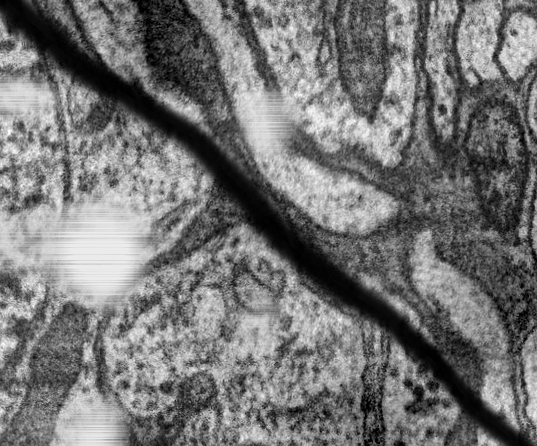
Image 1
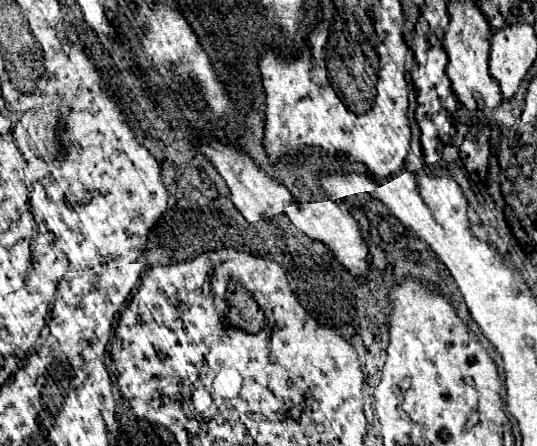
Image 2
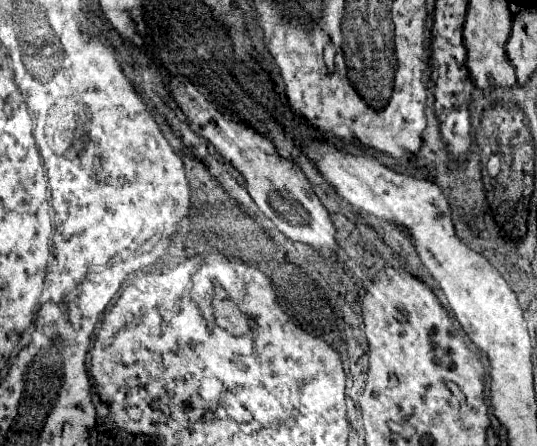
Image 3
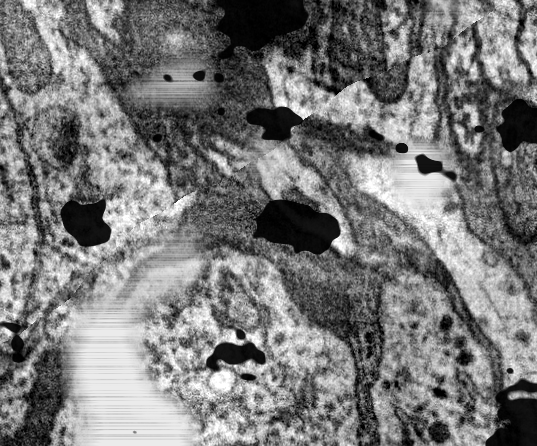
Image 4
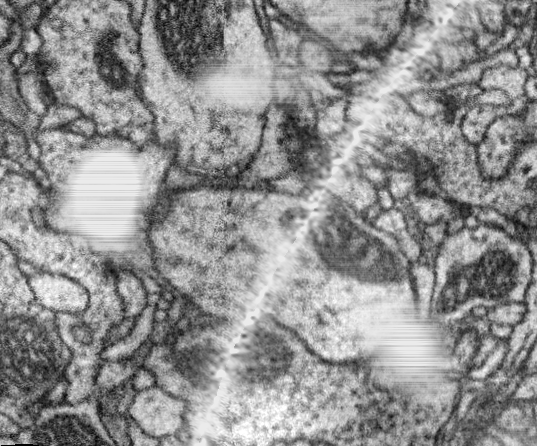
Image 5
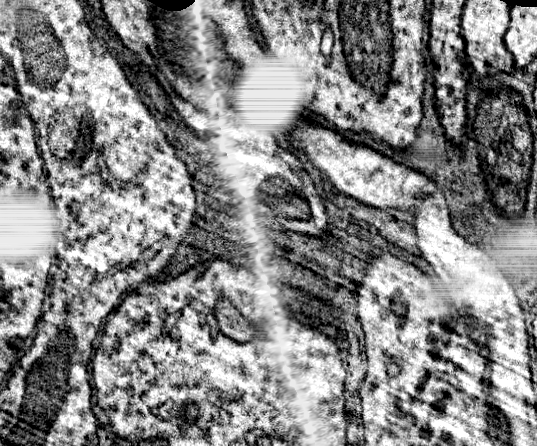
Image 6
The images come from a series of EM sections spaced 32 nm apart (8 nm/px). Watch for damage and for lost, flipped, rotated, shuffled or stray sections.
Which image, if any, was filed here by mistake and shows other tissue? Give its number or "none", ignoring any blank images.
5

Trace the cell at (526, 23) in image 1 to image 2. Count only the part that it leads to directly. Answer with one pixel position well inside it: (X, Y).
(513, 52)

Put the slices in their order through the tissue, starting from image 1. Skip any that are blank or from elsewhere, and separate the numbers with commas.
1, 6, 3, 4, 2

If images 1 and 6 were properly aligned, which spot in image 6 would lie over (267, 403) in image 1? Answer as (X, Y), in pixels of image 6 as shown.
(255, 427)

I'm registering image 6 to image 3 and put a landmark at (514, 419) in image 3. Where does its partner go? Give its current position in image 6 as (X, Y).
(512, 412)

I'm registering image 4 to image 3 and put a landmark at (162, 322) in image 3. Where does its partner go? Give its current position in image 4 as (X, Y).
(174, 313)

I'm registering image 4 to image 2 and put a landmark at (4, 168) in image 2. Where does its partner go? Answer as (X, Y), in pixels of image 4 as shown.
(10, 171)

